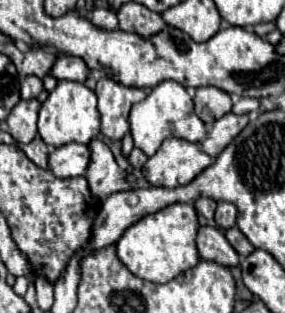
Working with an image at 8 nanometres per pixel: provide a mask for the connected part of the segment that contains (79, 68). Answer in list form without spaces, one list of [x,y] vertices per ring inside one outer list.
[[[57,58],[57,62],[53,64],[49,74],[57,80],[85,82],[89,68],[85,66],[85,62],[81,62],[81,58]]]

